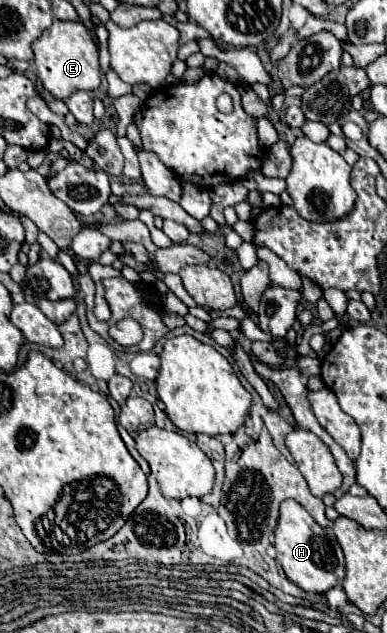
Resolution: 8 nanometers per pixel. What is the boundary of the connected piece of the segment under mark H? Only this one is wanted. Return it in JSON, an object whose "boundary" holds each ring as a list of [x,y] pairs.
{"boundary":[[[293,499],[281,503],[281,515],[275,529],[277,563],[283,567],[289,581],[293,581],[303,591],[325,593],[337,585],[341,585],[345,577],[345,557],[331,529],[323,529],[315,523],[315,519]]]}

